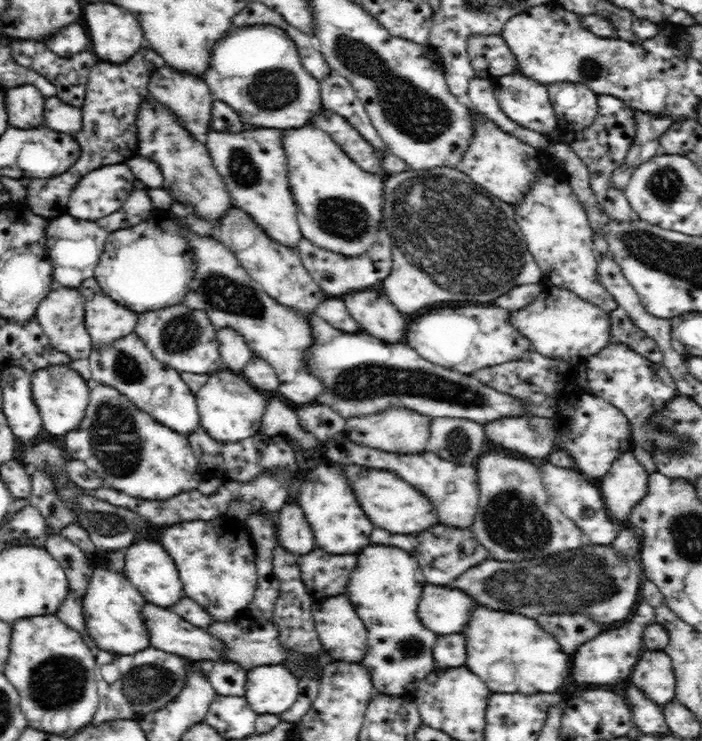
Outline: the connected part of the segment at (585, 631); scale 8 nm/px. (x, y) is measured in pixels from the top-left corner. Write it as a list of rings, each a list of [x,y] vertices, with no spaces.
[[[544,614],[535,620],[540,622],[540,627],[544,626],[543,630],[554,634],[568,654],[602,632],[602,626],[596,626],[590,617],[581,614]]]

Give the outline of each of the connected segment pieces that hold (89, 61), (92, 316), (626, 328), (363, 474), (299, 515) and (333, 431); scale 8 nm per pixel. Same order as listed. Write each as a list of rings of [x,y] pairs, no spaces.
[[[27,39],[14,40],[12,45],[12,59],[16,63],[34,69],[47,80],[54,83],[57,89],[56,97],[62,99],[65,103],[70,103],[74,107],[84,106],[86,98],[86,83],[91,65],[96,65],[102,60],[96,54],[83,51],[80,54],[71,56],[70,58],[62,58],[56,53],[48,50],[48,47],[42,41],[33,41]]]
[[[94,277],[84,280],[77,289],[84,296],[84,324],[87,326],[88,333],[91,334],[92,347],[107,347],[112,341],[118,340],[135,330],[138,313],[108,297]]]
[[[620,308],[614,309],[611,313],[611,342],[627,343],[635,351],[644,355],[644,358],[651,362],[659,363],[663,359],[663,352],[660,351],[658,343],[650,336],[646,336],[644,330],[639,329],[630,320],[630,315]]]
[[[354,465],[340,467],[346,478],[352,478],[352,486],[356,486],[356,494],[360,494],[360,504],[364,506],[364,510],[368,510],[368,518],[372,518],[378,528],[384,528],[392,534],[418,534],[442,524],[431,499],[420,494],[402,478],[396,478],[396,474],[388,474],[386,470],[361,470],[360,466]]]
[[[288,501],[281,506],[276,516],[276,526],[277,543],[286,551],[305,555],[315,549],[315,531],[296,501]]]
[[[315,403],[296,407],[299,424],[304,431],[311,431],[318,441],[327,442],[346,428],[346,419],[328,405]]]

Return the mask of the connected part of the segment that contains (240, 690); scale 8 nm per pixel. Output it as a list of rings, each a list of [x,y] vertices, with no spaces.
[[[213,661],[208,666],[208,680],[214,687],[215,693],[221,696],[245,697],[247,670],[238,663],[228,661]]]

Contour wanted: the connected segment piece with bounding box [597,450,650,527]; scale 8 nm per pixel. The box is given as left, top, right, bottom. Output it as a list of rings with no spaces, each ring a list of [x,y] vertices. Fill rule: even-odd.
[[[630,450],[621,454],[613,462],[613,465],[609,466],[608,472],[597,482],[603,494],[604,504],[607,506],[607,510],[611,511],[612,516],[616,517],[618,521],[624,522],[626,526],[632,527],[628,522],[629,511],[632,510],[633,506],[636,506],[636,503],[640,502],[641,498],[644,498],[649,473],[639,463],[639,459],[635,457],[633,451]]]

